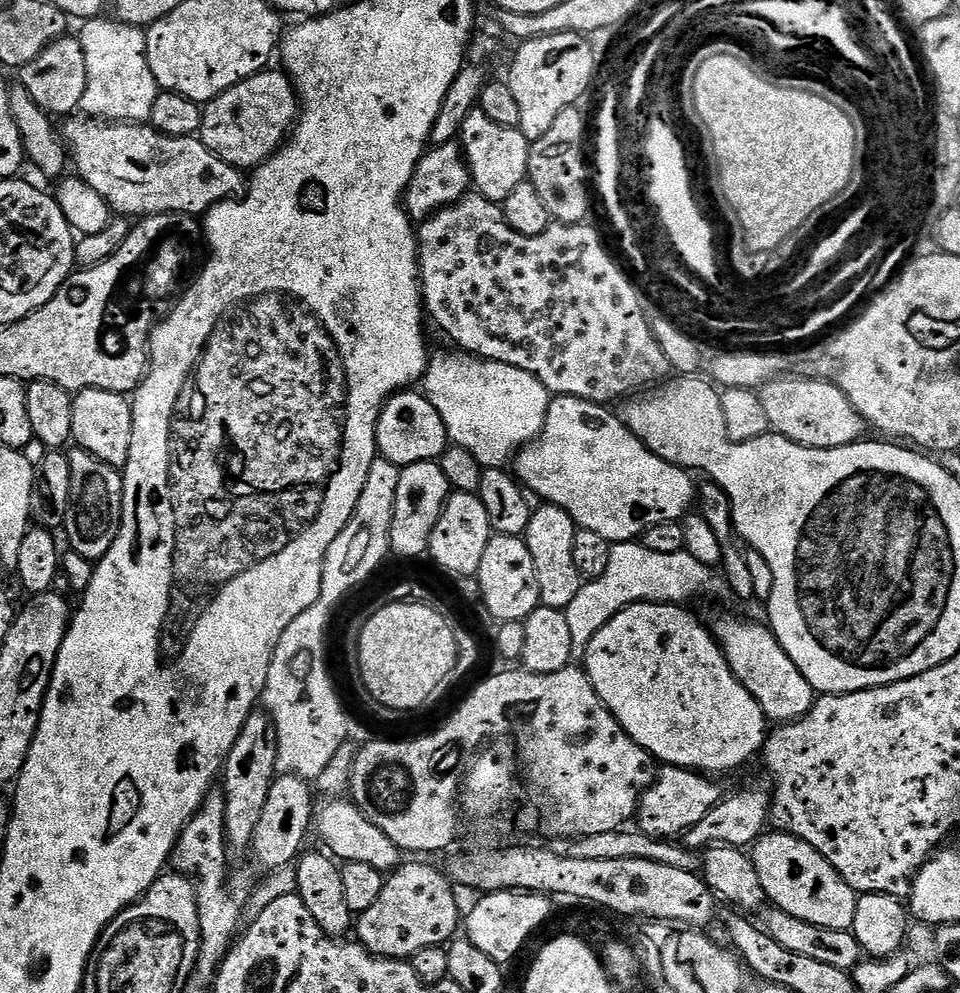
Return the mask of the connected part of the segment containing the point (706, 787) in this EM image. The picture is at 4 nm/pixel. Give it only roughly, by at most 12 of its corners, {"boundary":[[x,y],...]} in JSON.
{"boundary":[[664,766],[640,798],[648,838],[676,838],[719,804],[715,779]]}

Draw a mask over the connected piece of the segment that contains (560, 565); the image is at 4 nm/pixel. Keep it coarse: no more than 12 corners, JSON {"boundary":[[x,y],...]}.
{"boundary":[[541,503],[523,539],[540,603],[565,609],[581,586],[576,523]]}

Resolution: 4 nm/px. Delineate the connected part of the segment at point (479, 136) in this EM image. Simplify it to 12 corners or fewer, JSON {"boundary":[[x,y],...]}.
{"boundary":[[477,106],[458,140],[471,187],[503,205],[527,181],[532,145]]}

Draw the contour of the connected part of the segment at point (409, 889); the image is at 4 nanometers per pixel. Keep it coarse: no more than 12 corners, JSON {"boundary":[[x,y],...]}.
{"boundary":[[401,863],[354,936],[388,960],[447,945],[457,889],[432,864]]}

